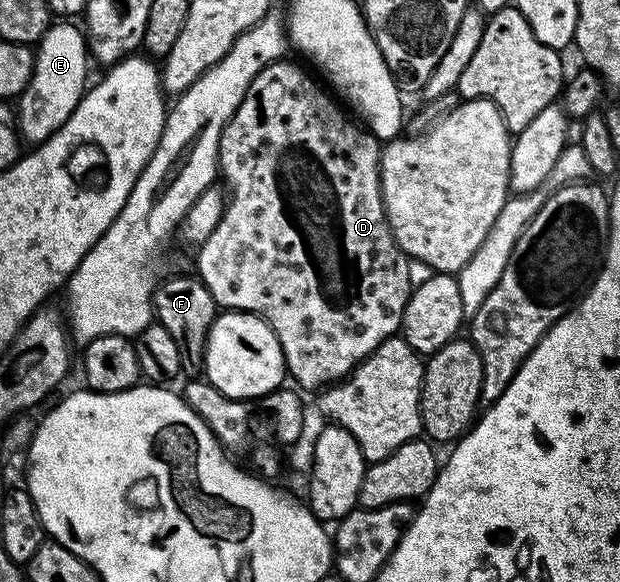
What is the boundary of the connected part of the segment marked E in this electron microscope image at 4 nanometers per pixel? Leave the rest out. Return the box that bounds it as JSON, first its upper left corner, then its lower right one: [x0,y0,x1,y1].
[18,22,90,145]

